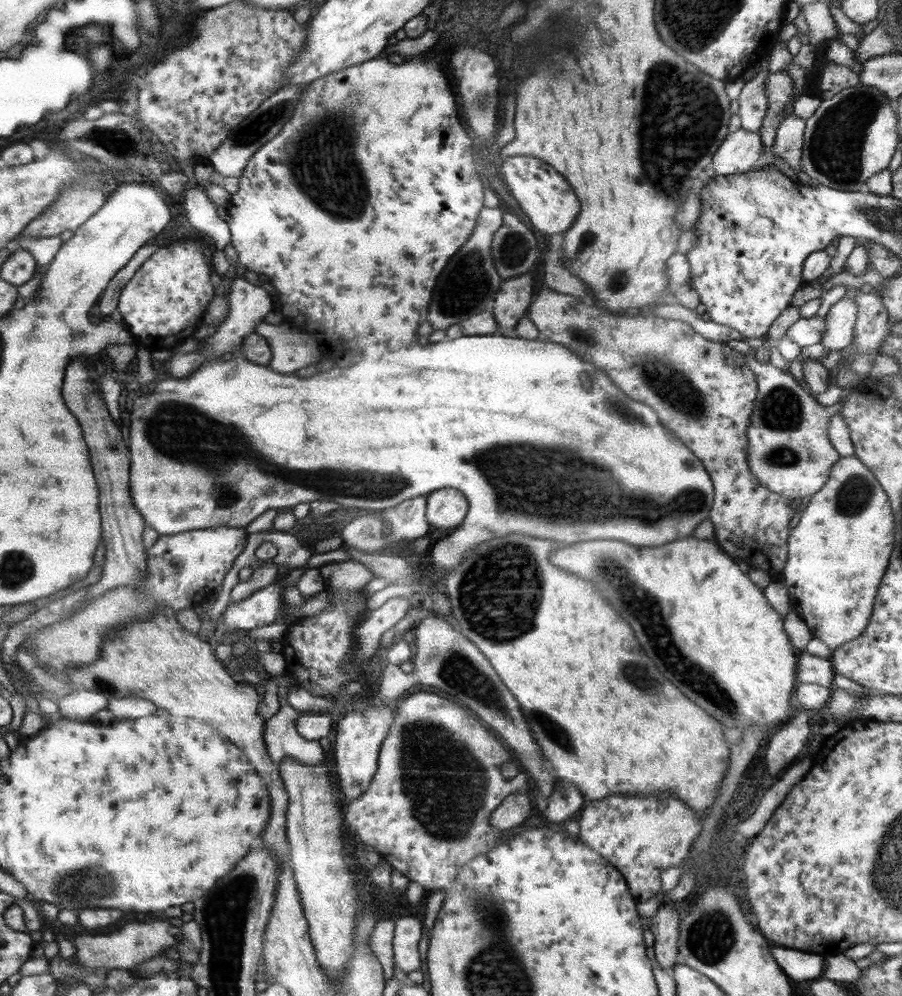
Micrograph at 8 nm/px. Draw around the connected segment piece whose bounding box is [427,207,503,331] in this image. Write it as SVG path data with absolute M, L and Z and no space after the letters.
M485 207L479 213L476 226L468 240L456 251L454 258L446 264L442 272L442 280L438 276L438 286L434 288L427 318L435 330L446 331L453 324L493 309L495 296L503 283L503 278L496 270L491 246L494 233L502 226L502 218L499 208Z

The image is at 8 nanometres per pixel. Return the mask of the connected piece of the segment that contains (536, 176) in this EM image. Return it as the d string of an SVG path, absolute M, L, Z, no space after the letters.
M518 155L507 156L502 163L503 181L510 188L512 196L518 201L522 211L534 224L536 230L548 234L562 235L566 232L580 213L580 202L574 194L572 185L542 159Z

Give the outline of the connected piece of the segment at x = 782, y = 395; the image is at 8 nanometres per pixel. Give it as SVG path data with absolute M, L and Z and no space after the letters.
M752 350L746 356L747 365L754 373L757 382L757 400L755 400L747 428L749 470L768 490L798 502L805 496L816 494L822 488L830 476L834 463L841 457L831 445L829 424L830 417L842 410L844 401L840 400L831 406L823 406L814 400L813 394L804 390L787 370L782 370L771 363L758 362Z

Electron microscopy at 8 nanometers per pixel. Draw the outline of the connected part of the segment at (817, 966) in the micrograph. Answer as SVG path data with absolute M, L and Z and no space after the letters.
M776 946L772 948L771 955L790 980L819 978L825 969L825 957L818 953L808 954L808 952Z

